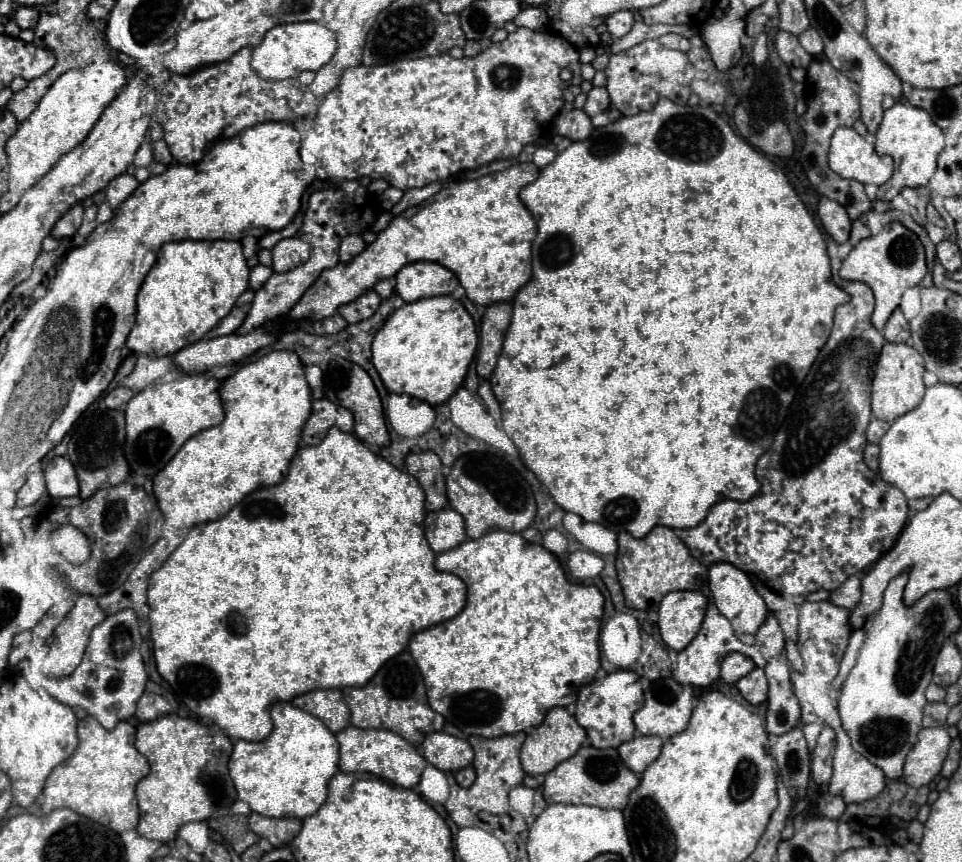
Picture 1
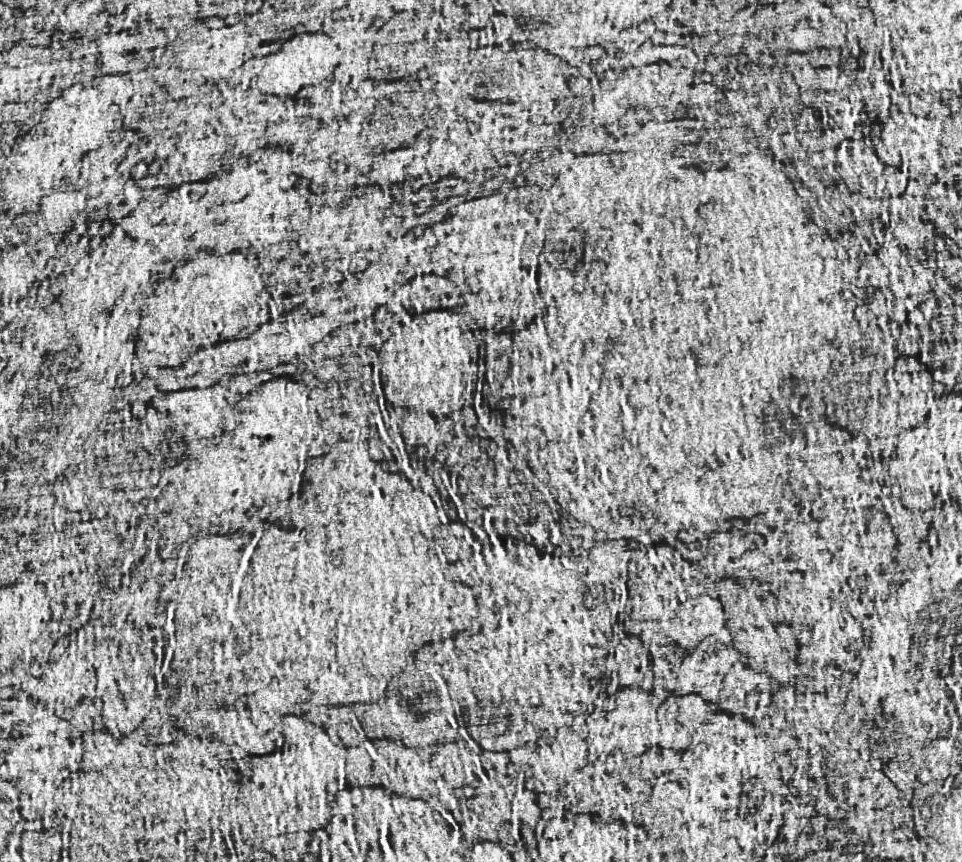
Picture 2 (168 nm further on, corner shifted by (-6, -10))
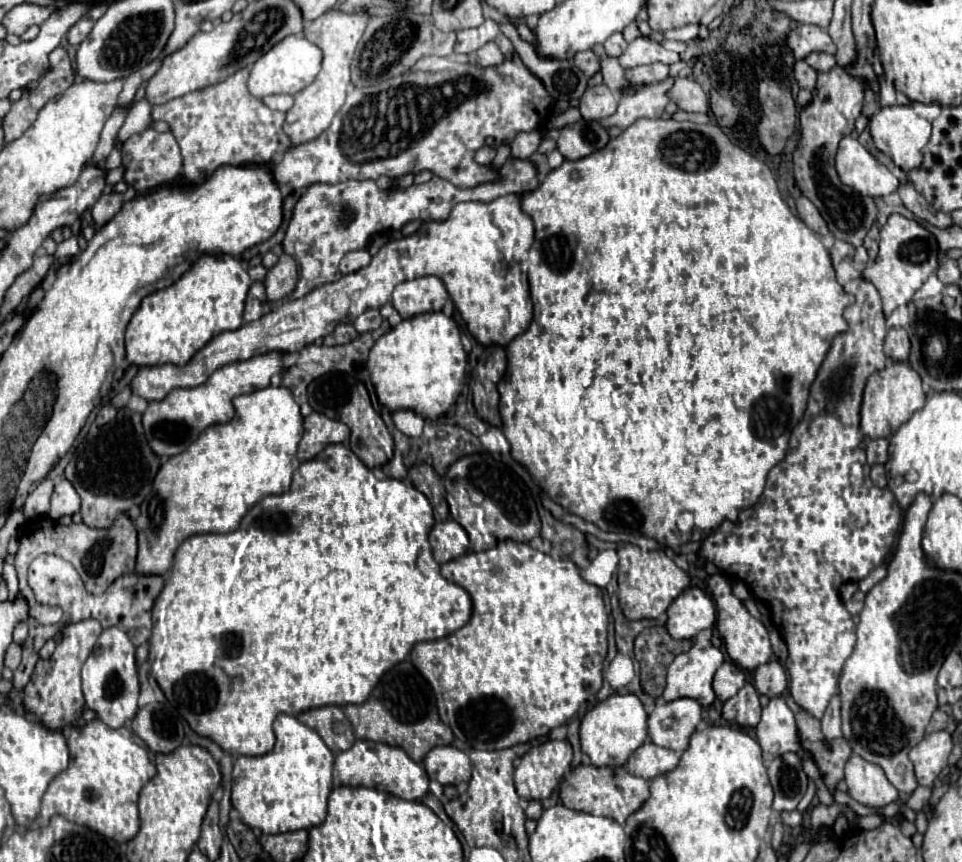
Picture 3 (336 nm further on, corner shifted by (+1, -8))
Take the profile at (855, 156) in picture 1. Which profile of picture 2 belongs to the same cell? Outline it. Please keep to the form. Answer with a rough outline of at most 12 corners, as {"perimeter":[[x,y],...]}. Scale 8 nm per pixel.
{"perimeter":[[860,139],[836,149],[834,165],[850,193],[888,201],[908,179]]}

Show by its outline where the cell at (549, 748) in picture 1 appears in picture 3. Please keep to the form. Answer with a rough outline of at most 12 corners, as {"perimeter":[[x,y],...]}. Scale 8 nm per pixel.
{"perimeter":[[569,741],[531,747],[515,769],[517,795],[547,799],[563,779]]}

